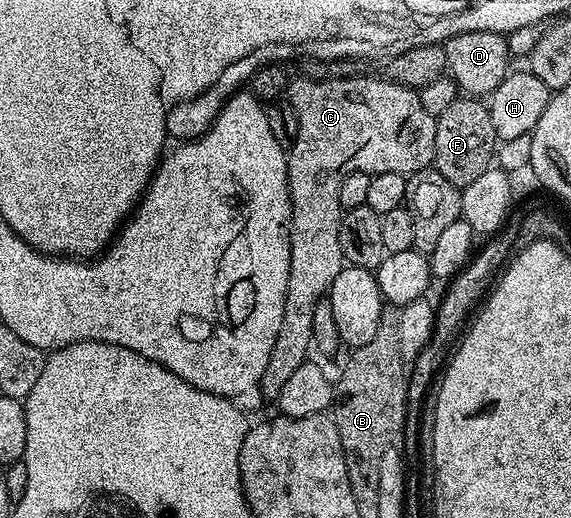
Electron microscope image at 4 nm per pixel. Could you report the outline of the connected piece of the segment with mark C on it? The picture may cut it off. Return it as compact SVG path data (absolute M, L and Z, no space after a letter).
M352 73L348 83L297 83L287 97L299 121L297 140L287 151L289 200L293 206L289 222L291 269L279 337L275 337L271 361L267 361L259 384L259 391L269 401L276 400L283 381L310 358L315 307L328 296L335 277L346 266L339 245L337 184L351 173L399 173L408 177L433 162L437 116L423 109L414 88L373 75Z

